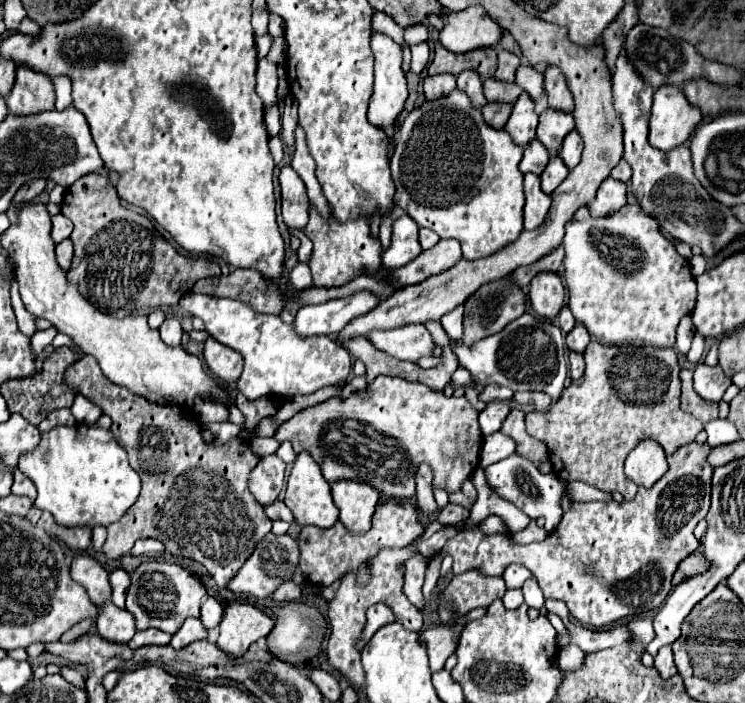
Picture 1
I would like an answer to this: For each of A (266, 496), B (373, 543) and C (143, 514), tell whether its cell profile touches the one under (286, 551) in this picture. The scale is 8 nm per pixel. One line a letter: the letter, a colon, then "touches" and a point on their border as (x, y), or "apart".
A: apart
B: touches (298, 551)
C: touches (245, 560)

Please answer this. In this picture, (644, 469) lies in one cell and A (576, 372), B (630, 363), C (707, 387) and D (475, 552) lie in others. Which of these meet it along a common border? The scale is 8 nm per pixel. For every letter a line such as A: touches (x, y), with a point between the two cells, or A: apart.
A: apart
B: touches (633, 448)
C: apart
D: touches (658, 478)

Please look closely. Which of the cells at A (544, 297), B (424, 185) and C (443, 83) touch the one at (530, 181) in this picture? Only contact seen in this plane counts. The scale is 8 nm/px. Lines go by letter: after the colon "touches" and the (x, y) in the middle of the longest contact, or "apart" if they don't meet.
A: apart
B: touches (524, 201)
C: apart

